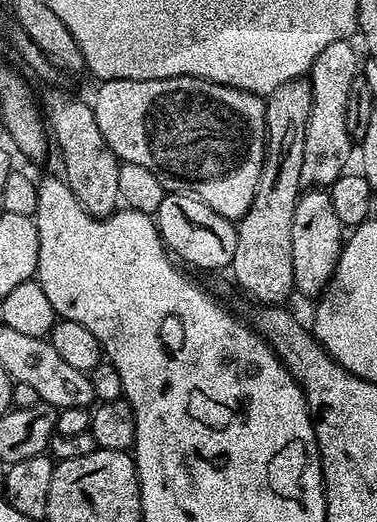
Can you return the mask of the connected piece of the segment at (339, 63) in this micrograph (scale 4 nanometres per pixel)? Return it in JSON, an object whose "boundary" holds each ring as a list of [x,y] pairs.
{"boundary":[[[337,39],[327,45],[312,61],[308,78],[312,85],[312,113],[308,113],[308,129],[304,129],[304,162],[300,164],[300,181],[306,189],[328,189],[347,170],[346,162],[350,159],[352,140],[348,133],[348,89],[352,81],[360,75],[360,56],[354,52],[350,39]]]}

